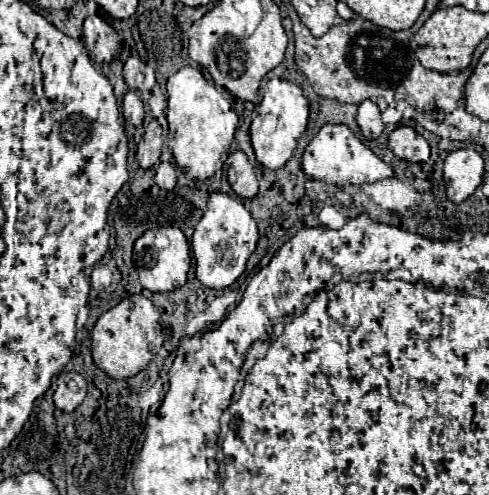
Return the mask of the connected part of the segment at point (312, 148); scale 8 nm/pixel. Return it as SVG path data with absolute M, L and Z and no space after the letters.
M324 124L320 132L306 146L302 156L304 172L326 184L366 184L394 176L394 170L380 160L372 150L368 150L348 126L342 124Z

